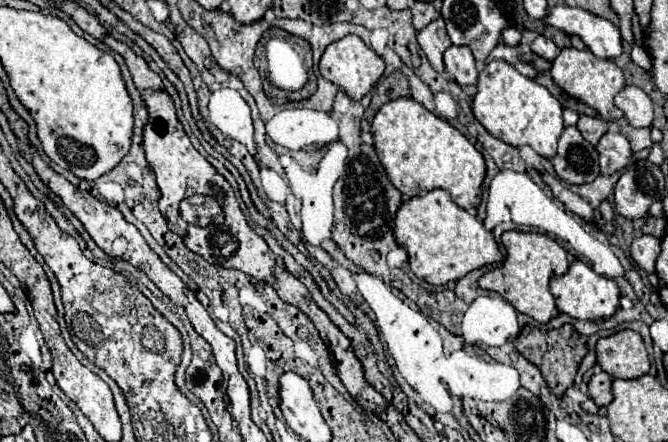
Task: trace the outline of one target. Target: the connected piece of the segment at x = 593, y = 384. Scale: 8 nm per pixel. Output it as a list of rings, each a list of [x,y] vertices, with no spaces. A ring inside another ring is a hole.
[[[606,372],[594,374],[588,382],[588,396],[596,402],[596,406],[608,406],[612,402],[612,378]]]

